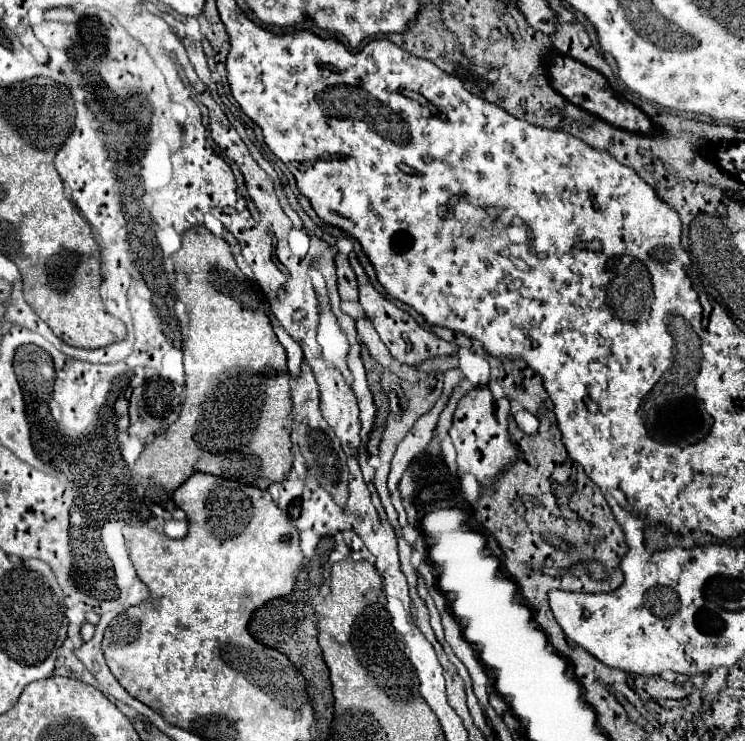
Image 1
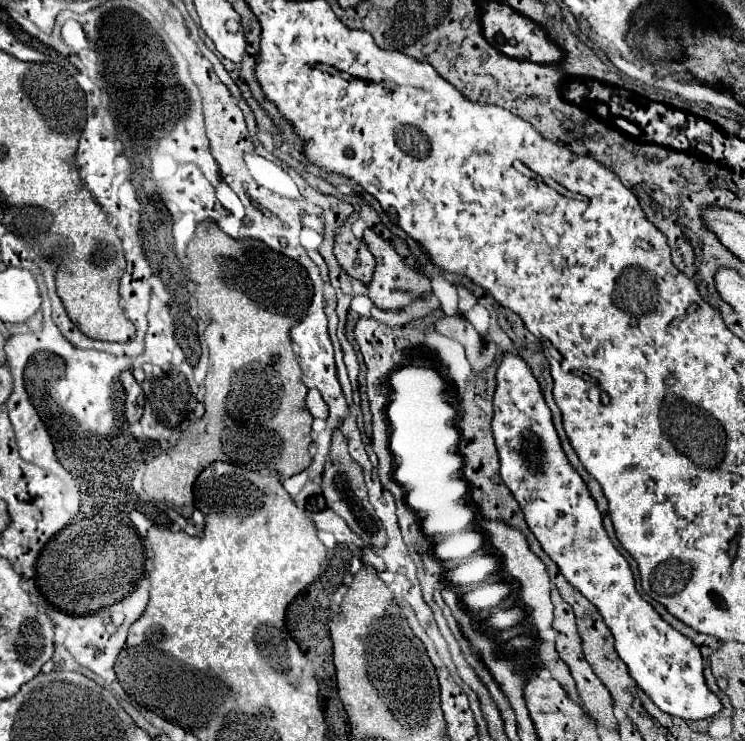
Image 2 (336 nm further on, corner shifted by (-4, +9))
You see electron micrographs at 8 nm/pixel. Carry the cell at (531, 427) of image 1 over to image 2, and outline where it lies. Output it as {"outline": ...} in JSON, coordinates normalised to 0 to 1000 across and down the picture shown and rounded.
{"outline":[[[689,475],[678,478],[670,497],[667,497],[667,524],[662,534],[662,567],[659,580],[664,591],[664,602],[670,610],[672,632],[670,640],[678,650],[678,656],[686,661],[691,675],[699,680],[699,688],[705,694],[705,704],[710,715],[723,729],[726,740],[737,748],[737,753],[750,764],[750,772],[761,780],[766,791],[780,796],[785,807],[804,823],[809,831],[809,839],[817,845],[823,861],[826,861],[826,877],[831,888],[842,896],[847,915],[855,920],[855,926],[877,945],[879,953],[885,953],[890,961],[901,966],[911,966],[917,972],[946,972],[968,961],[970,950],[968,945],[952,931],[944,915],[944,891],[938,883],[938,874],[919,861],[914,853],[901,848],[871,812],[866,812],[858,799],[852,796],[852,783],[847,775],[847,767],[842,756],[831,748],[831,742],[817,729],[809,704],[807,691],[799,683],[799,675],[791,667],[788,653],[774,640],[774,634],[764,626],[750,588],[745,583],[740,553],[732,545],[726,521],[721,510],[715,507],[713,497],[705,491],[705,486]]]}

